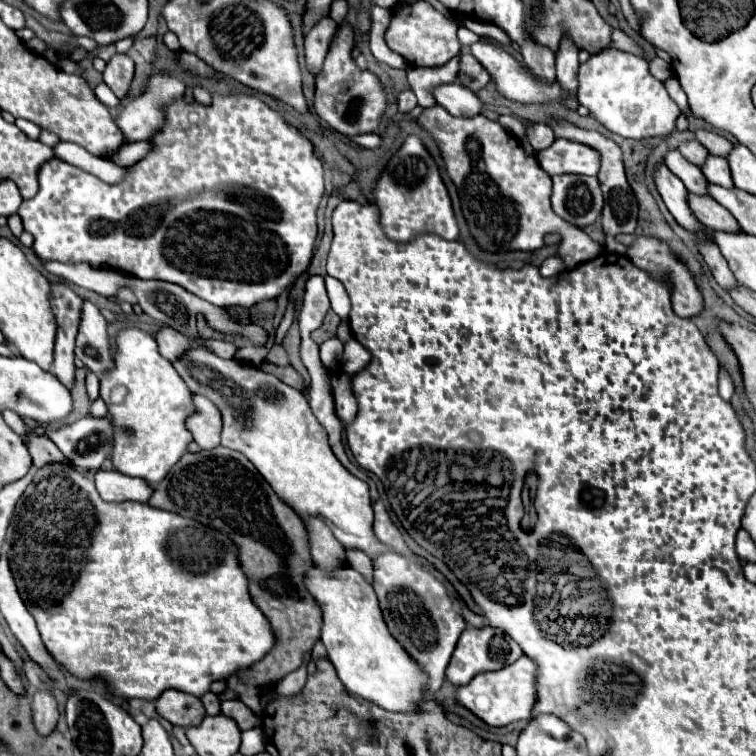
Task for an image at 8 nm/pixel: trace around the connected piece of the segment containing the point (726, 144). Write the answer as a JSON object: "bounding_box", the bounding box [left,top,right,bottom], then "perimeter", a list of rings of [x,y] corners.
{"bounding_box":[695,129,733,157],"perimeter":[[[697,129],[695,135],[697,135],[697,141],[709,149],[711,155],[727,157],[727,155],[731,153],[731,149],[733,149],[733,143],[731,143],[731,141],[727,141],[723,135],[717,135],[717,133],[713,133],[713,131]]]}

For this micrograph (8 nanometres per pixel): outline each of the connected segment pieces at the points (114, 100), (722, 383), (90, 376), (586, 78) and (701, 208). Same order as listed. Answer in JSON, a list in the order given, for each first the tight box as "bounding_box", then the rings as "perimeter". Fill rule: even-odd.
[{"bounding_box":[95,83,121,107],"perimeter":[[[99,83],[97,87],[95,87],[95,95],[107,105],[107,107],[117,107],[121,101],[119,101],[119,97],[105,85],[105,83]]]},{"bounding_box":[718,365,733,401],"perimeter":[[[721,365],[719,367],[719,376],[718,376],[718,392],[721,395],[721,398],[725,401],[729,401],[731,399],[731,395],[733,395],[733,379],[731,379],[731,375],[729,375],[729,371]]]},{"bounding_box":[86,370,100,400],"perimeter":[[[88,370],[86,375],[86,391],[89,393],[89,399],[95,400],[99,397],[100,380],[93,371]]]},{"bounding_box":[577,47,681,139],"perimeter":[[[611,47],[591,55],[579,65],[577,97],[579,103],[589,109],[591,117],[627,139],[667,137],[675,131],[675,119],[681,113],[665,85],[649,73],[647,59]]]},{"bounding_box":[689,193,741,233],"perimeter":[[[689,193],[689,201],[691,201],[691,209],[695,213],[695,217],[711,231],[725,231],[725,233],[739,233],[741,227],[735,221],[735,217],[723,209],[723,205],[719,205],[713,197],[695,197]]]}]

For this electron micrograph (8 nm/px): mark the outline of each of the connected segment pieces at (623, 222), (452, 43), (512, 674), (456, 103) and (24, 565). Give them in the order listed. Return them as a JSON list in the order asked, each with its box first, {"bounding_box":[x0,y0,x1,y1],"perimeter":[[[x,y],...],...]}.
[{"bounding_box":[547,117,639,253],"perimeter":[[[549,117],[547,123],[553,129],[555,137],[587,143],[587,145],[591,145],[593,149],[597,149],[601,153],[603,159],[601,159],[601,171],[599,171],[597,177],[599,177],[599,183],[601,183],[601,189],[603,189],[603,195],[605,195],[605,207],[603,207],[603,215],[601,215],[603,231],[605,231],[605,237],[607,237],[605,239],[605,247],[609,251],[615,251],[615,253],[625,253],[627,247],[621,245],[619,241],[615,241],[615,235],[619,235],[619,233],[633,233],[635,231],[639,207],[637,207],[637,197],[635,197],[635,193],[633,193],[633,189],[631,189],[631,185],[627,181],[627,175],[625,175],[625,163],[623,163],[623,151],[621,151],[621,147],[615,141],[603,137],[601,133],[581,129],[581,127],[573,125],[571,121],[565,121],[561,117]]]},{"bounding_box":[385,1,459,67],"perimeter":[[[417,1],[415,5],[395,5],[393,19],[387,29],[385,41],[387,45],[403,55],[411,67],[441,67],[445,65],[455,53],[459,53],[459,41],[457,41],[457,23],[437,11],[429,1]]]},{"bounding_box":[457,655,537,727],"perimeter":[[[521,655],[515,663],[499,671],[479,673],[469,685],[459,687],[457,701],[493,727],[503,727],[513,721],[527,721],[537,703],[537,673],[537,663],[531,661],[527,655]]]},{"bounding_box":[433,83,485,117],"perimeter":[[[449,83],[433,89],[433,95],[439,105],[443,105],[449,113],[453,115],[463,115],[463,117],[475,117],[483,113],[485,103],[473,93],[471,89],[459,85],[459,83]]]},{"bounding_box":[5,465,277,699],"perimeter":[[[47,465],[47,469],[39,469],[35,473],[33,481],[29,483],[29,487],[25,489],[23,497],[19,499],[15,507],[15,515],[11,519],[5,545],[7,545],[11,571],[19,587],[19,595],[25,601],[29,613],[35,617],[41,639],[45,647],[49,649],[49,653],[53,655],[53,659],[75,677],[83,677],[83,679],[103,677],[107,681],[107,689],[113,695],[119,695],[125,699],[131,699],[131,697],[157,699],[163,691],[177,689],[177,691],[201,697],[211,689],[211,683],[225,681],[233,673],[249,669],[251,665],[261,661],[277,643],[277,637],[269,619],[263,617],[263,611],[259,611],[259,607],[255,605],[249,593],[249,583],[247,583],[249,579],[241,571],[241,565],[239,565],[239,547],[229,535],[213,527],[207,527],[199,521],[181,517],[179,513],[151,507],[149,503],[137,503],[137,501],[107,503],[99,497],[93,479],[71,467]]]}]

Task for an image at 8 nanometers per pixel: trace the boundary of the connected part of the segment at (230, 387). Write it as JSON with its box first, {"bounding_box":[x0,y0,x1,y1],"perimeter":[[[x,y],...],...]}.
{"bounding_box":[173,347,389,559],"perimeter":[[[203,347],[191,349],[173,365],[187,381],[191,393],[211,399],[221,411],[221,445],[243,453],[273,487],[277,497],[301,519],[327,519],[331,523],[329,529],[345,549],[361,549],[369,559],[377,559],[389,551],[373,533],[373,509],[367,483],[351,475],[333,455],[327,431],[313,415],[301,391],[285,385],[275,375],[225,361]]]}

